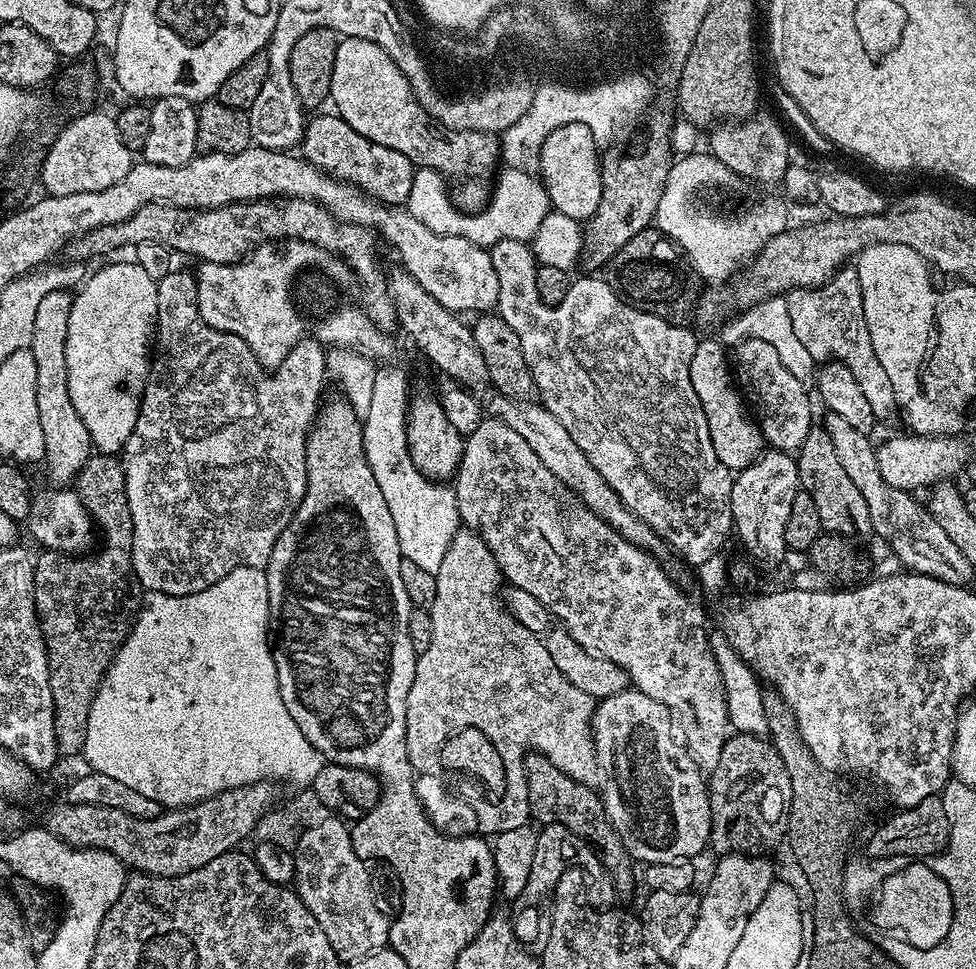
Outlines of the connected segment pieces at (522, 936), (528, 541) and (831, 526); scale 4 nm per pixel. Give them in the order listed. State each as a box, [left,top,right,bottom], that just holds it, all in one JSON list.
[[514,824,597,953],[454,418,730,770],[795,426,873,542]]

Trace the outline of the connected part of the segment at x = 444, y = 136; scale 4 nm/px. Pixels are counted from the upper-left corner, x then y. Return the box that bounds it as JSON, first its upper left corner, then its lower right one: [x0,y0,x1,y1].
[328,35,501,178]

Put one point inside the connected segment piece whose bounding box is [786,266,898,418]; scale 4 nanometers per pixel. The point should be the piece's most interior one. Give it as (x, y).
(829, 320)

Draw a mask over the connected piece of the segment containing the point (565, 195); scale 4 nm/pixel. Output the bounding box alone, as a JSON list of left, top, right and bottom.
[538,123,602,222]

